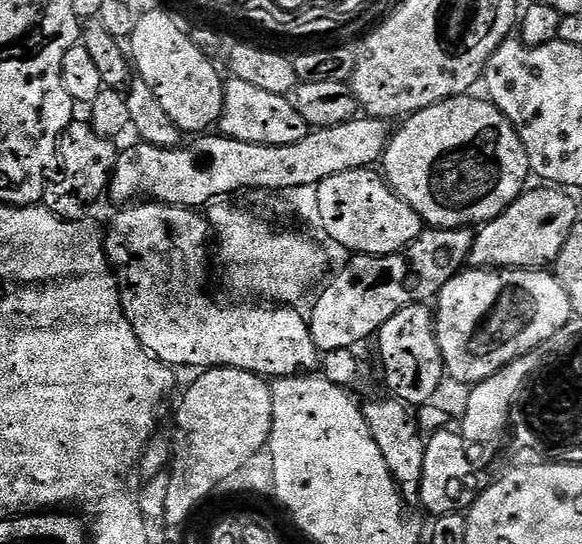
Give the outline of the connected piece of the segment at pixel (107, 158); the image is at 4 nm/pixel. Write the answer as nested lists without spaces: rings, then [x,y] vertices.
[[[75,121],[64,129],[62,140],[58,143],[60,168],[66,176],[59,183],[51,182],[42,195],[45,210],[63,221],[82,221],[87,218],[86,210],[105,196],[110,187],[110,178],[116,169],[120,147],[115,140],[100,137],[89,122]]]

